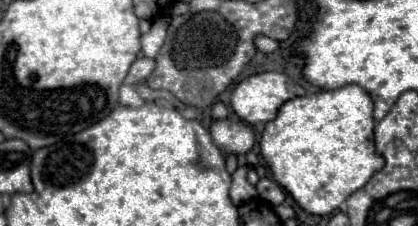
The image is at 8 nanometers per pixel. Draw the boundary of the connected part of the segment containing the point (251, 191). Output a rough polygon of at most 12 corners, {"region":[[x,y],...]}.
{"region":[[248,168],[232,174],[230,198],[236,206],[258,196],[248,184]]}

